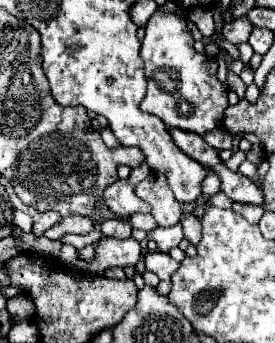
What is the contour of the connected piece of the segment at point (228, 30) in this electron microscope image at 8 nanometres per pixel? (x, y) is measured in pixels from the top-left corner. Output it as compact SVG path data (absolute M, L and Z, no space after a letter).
M234 18L232 22L226 22L224 28L222 28L222 36L230 44L242 44L242 42L246 42L248 36L250 36L250 32L252 32L252 24L246 18L244 20L242 18Z

